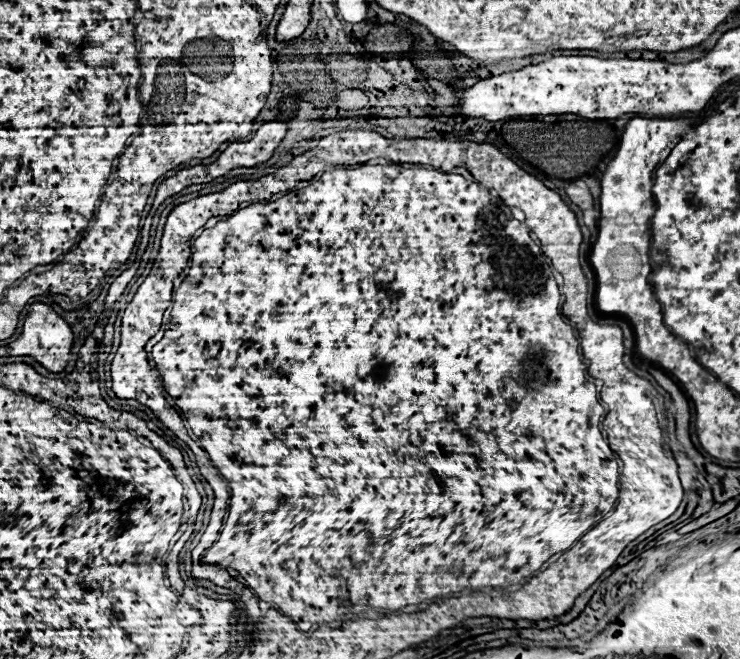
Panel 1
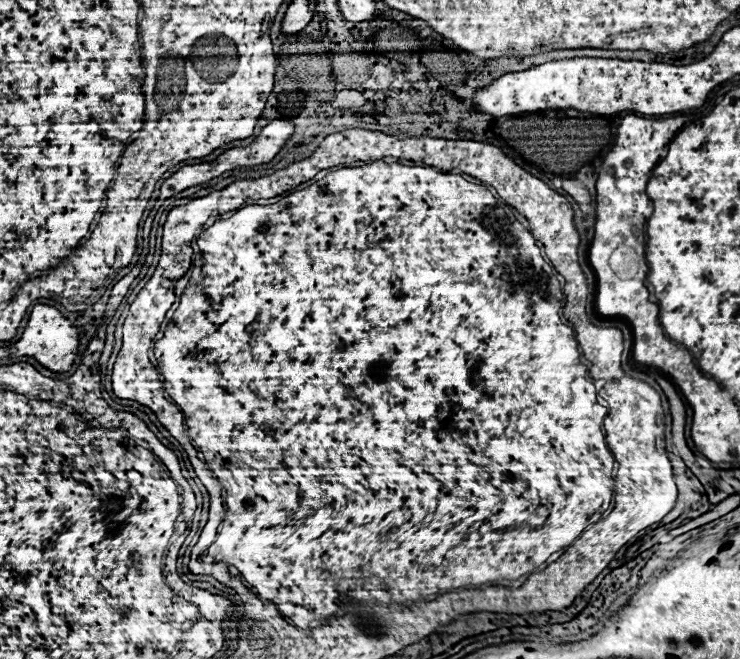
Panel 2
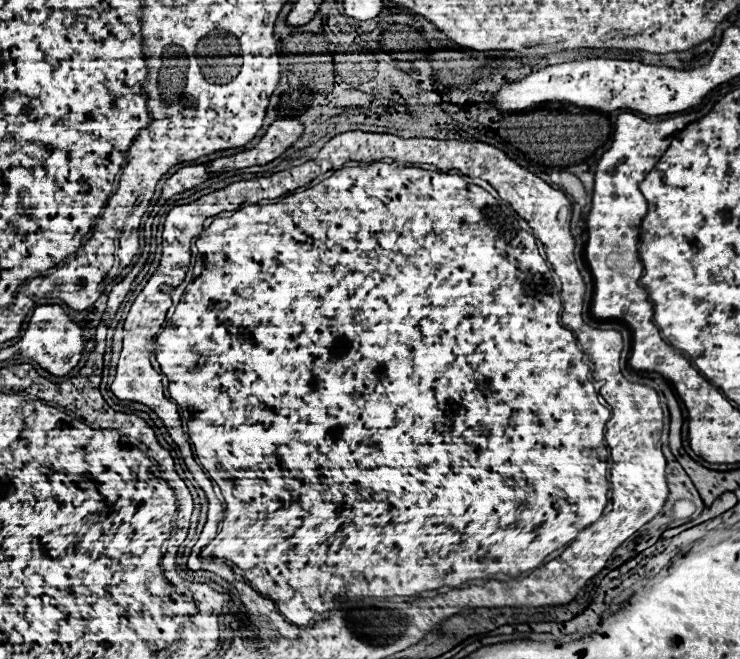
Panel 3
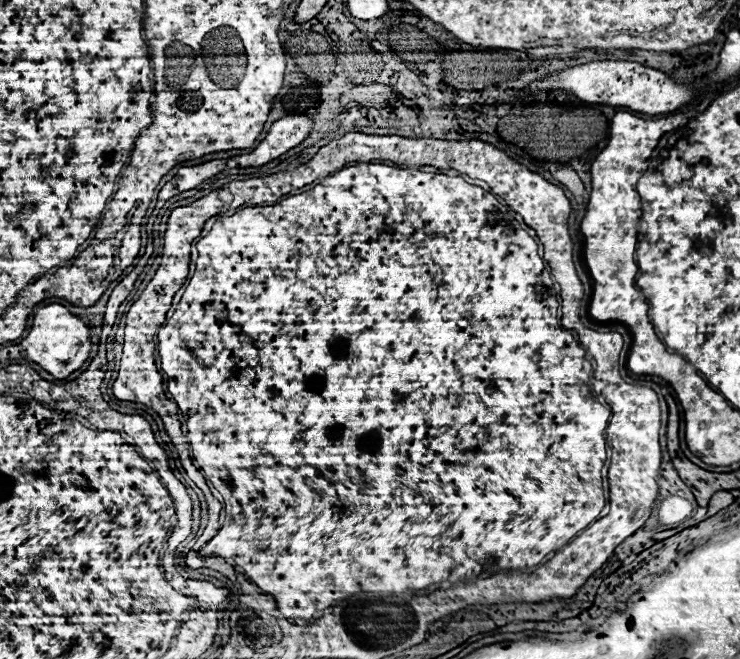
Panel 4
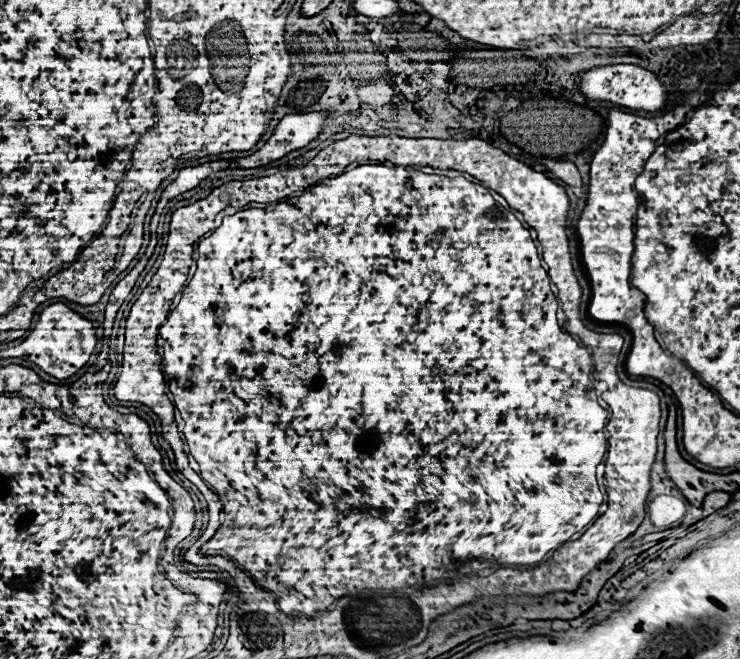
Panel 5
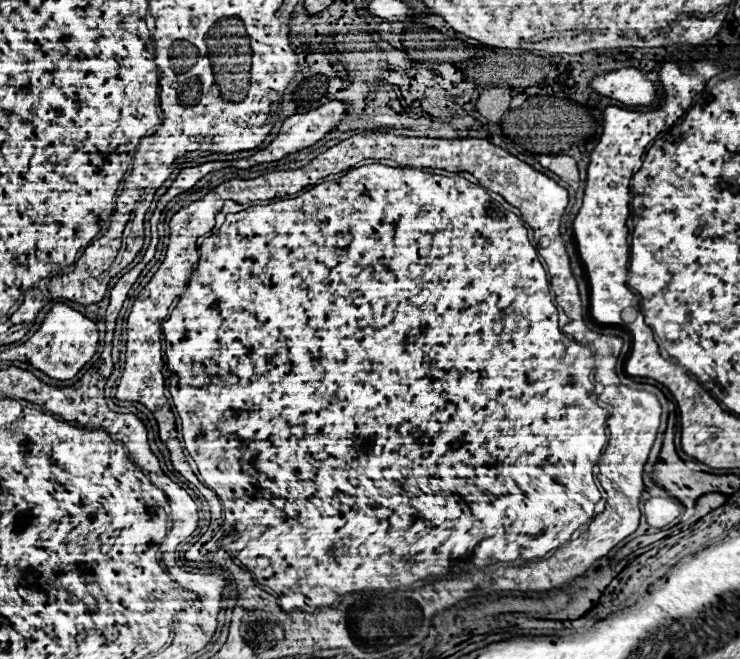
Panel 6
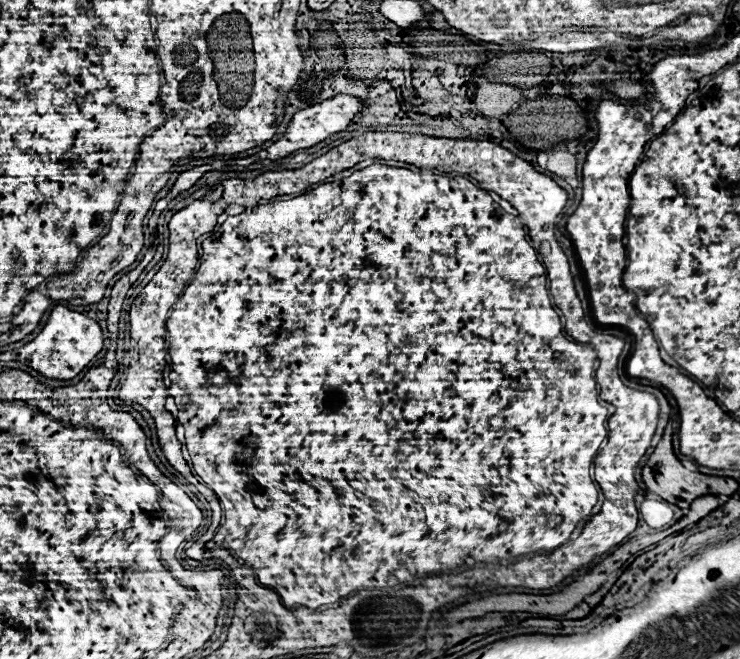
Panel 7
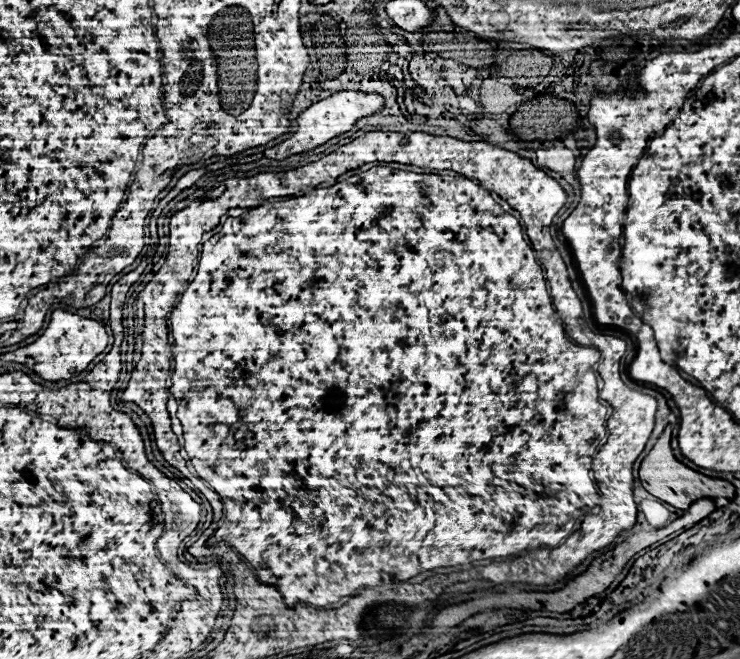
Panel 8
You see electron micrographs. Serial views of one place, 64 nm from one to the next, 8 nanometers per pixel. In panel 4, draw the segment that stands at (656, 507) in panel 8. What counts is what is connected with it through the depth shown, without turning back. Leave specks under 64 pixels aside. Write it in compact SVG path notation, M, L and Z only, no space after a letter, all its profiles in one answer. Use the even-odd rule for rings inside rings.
M666 498L658 504L660 508L660 522L662 524L672 524L672 522L682 522L686 520L688 516L692 516L694 512L694 506L684 500L684 498ZM688 504L688 506L686 506Z

